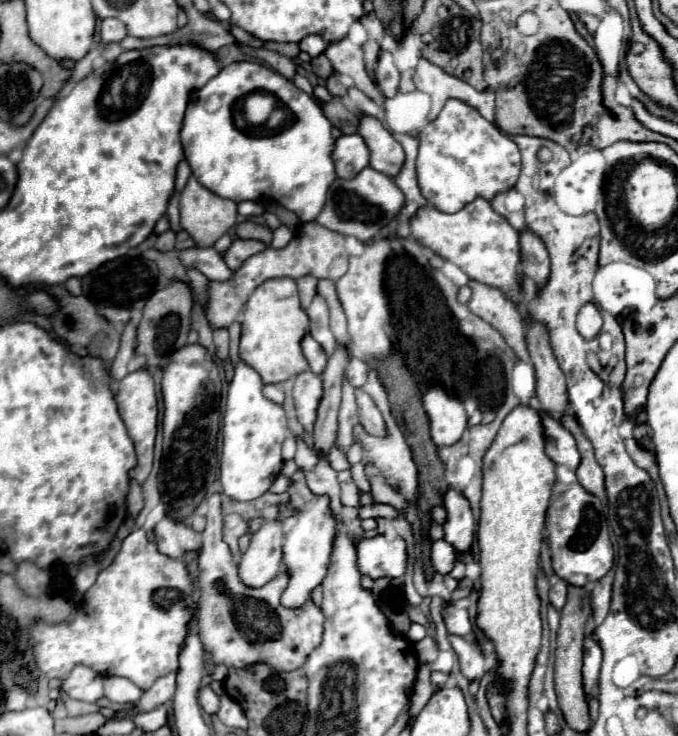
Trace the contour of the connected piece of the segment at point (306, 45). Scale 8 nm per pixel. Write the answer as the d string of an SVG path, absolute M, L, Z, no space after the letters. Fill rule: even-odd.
M307 35L303 41L299 41L299 47L309 53L311 57L317 57L323 53L323 49L327 47L327 43L321 39L321 37L315 37L315 35Z

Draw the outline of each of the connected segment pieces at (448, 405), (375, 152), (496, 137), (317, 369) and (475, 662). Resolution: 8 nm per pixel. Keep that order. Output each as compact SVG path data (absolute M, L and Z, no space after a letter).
M427 387L423 393L423 409L435 445L453 445L461 439L469 417L457 397L451 397L443 387Z
M363 115L359 119L357 133L365 139L365 143L371 151L369 167L373 167L389 177L395 177L399 173L399 169L403 167L405 153L403 153L401 145L393 139L393 135L381 125L381 121L371 115Z
M449 99L437 119L429 121L419 135L419 189L427 203L443 213L455 213L477 197L489 201L493 195L513 189L519 171L517 145L463 101Z
M307 333L303 337L303 341L301 341L301 349L303 349L303 355L305 355L311 371L313 373L321 373L323 367L325 367L325 363L327 363L327 355L323 353L323 347Z
M449 635L449 641L451 641L451 647L455 649L455 653L459 657L461 673L467 679L481 677L485 659L483 659L483 653L479 651L479 647L473 641L469 641L465 637L459 637L459 635Z

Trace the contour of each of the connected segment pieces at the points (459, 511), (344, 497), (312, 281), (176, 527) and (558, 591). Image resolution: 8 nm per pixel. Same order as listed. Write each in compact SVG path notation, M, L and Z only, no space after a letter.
M449 487L447 493L443 495L443 509L447 511L443 523L445 531L443 539L451 543L457 551L467 551L473 543L473 533L475 533L475 519L467 497Z
M339 471L337 479L341 485L341 503L349 507L359 507L359 489L351 479L351 471Z
M305 275L295 279L297 289L299 289L299 299L301 299L301 307L307 309L307 305L313 301L313 297L317 295L317 279L313 275Z
M167 517L155 525L153 533L159 551L167 557L181 559L187 549L199 549L197 531L193 531L189 525L179 525L177 521L171 521Z
M559 579L559 581L553 583L553 587L551 587L551 591L549 591L549 601L551 601L551 605L553 605L557 611L565 605L565 601L567 601L567 583L565 583L563 579Z

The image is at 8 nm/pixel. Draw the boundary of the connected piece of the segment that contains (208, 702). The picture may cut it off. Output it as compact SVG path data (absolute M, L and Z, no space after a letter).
M205 685L201 689L199 703L201 703L203 711L207 711L207 713L217 713L217 709L219 709L219 697L213 693L213 689L209 685Z

